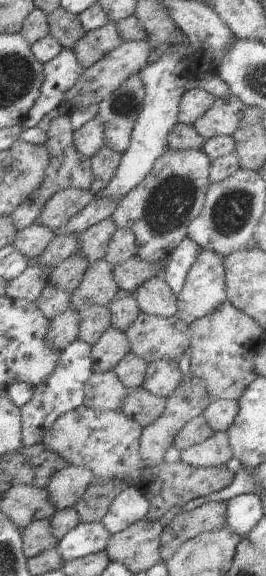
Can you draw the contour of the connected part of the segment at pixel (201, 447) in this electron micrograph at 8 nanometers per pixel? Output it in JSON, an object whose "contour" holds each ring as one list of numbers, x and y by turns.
{"contour":[[214,432,210,439,194,444,180,453,182,463,199,468,226,464,232,458,232,447,226,432]]}

